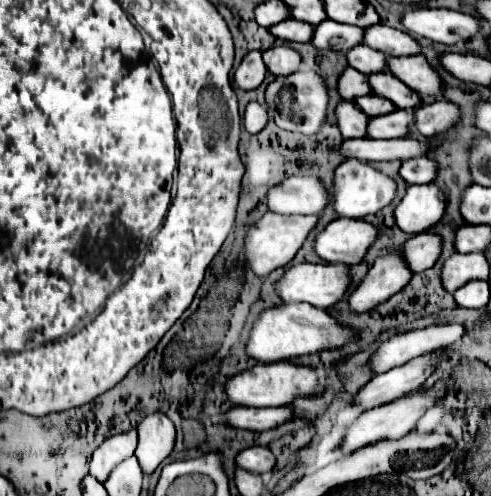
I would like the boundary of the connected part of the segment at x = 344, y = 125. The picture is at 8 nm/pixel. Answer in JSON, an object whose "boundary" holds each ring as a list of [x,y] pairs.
{"boundary":[[[340,100],[336,104],[336,120],[344,138],[364,138],[368,116],[348,100]]]}

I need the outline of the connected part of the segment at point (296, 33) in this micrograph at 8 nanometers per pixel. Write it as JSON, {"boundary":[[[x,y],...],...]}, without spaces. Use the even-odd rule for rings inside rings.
{"boundary":[[[282,20],[282,24],[274,24],[274,28],[268,28],[268,32],[272,32],[272,36],[280,38],[280,40],[288,40],[288,42],[310,42],[312,38],[312,26],[306,22],[298,22],[298,20]]]}

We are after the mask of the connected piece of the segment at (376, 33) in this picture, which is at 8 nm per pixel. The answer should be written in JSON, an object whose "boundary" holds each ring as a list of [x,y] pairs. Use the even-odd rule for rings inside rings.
{"boundary":[[[372,24],[364,28],[362,42],[386,56],[410,56],[420,52],[420,46],[412,36],[386,24]]]}

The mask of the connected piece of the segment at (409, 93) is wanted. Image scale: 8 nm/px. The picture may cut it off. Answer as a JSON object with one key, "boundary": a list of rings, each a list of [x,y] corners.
{"boundary":[[[390,72],[370,74],[368,84],[370,84],[374,94],[388,98],[392,104],[396,104],[396,108],[416,108],[416,106],[420,106],[420,96],[414,90],[410,90],[408,86],[404,86]]]}

